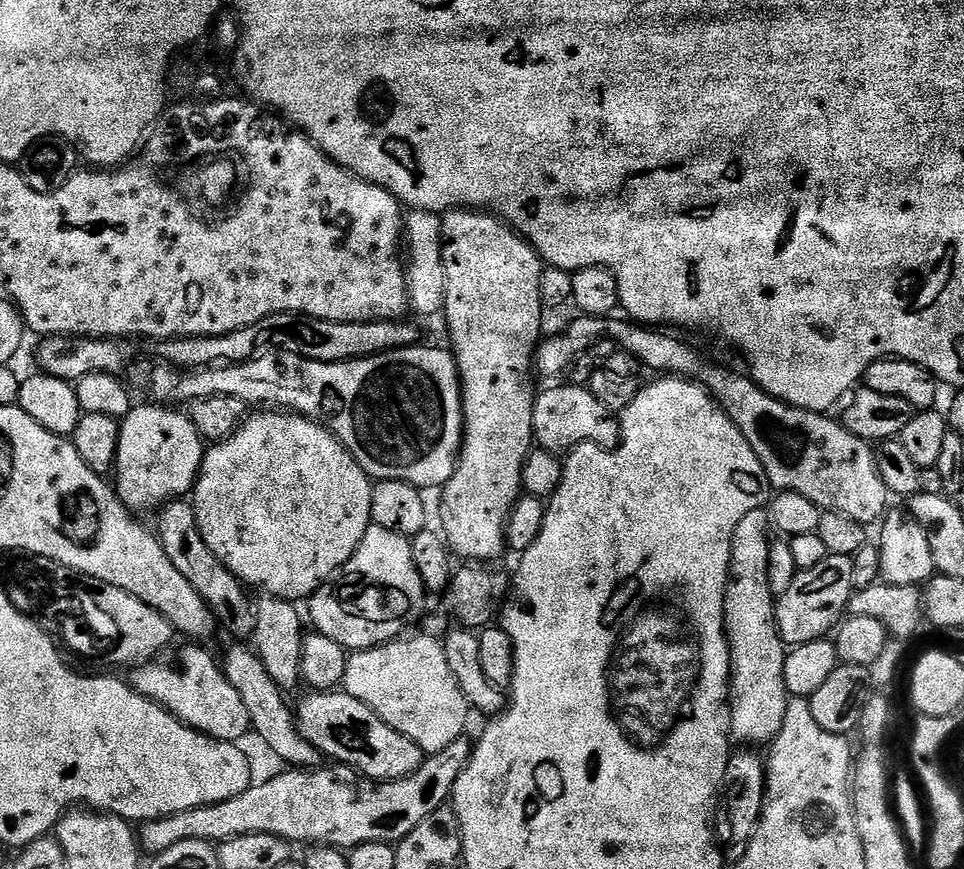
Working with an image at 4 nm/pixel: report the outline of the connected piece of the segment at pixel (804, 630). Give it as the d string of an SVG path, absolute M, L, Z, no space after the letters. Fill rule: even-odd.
M828 556L818 566L797 571L794 582L776 601L776 629L785 645L823 640L839 625L854 589L854 566L850 556Z

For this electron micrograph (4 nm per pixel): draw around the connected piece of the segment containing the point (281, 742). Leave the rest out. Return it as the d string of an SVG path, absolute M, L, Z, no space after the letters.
M236 642L233 648L225 650L222 669L226 679L238 690L238 695L242 698L247 713L250 714L251 729L267 741L267 745L278 754L284 766L291 766L296 770L311 770L317 767L321 763L322 754L296 727L293 709L290 704L288 708L287 702L284 701L285 693L274 682L274 678L266 674L266 666L262 666L260 657L255 651L251 647L243 648L240 644L243 643Z

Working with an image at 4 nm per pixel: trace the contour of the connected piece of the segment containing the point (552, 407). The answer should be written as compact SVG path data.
M587 387L548 388L544 393L541 391L532 404L532 435L543 451L553 454L580 444L599 444L611 450L620 443L620 422L609 408L588 392Z

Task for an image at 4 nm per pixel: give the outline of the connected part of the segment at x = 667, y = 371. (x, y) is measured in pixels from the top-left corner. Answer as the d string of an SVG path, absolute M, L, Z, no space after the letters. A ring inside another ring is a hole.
M583 314L577 315L575 318L577 320L570 321L565 332L560 332L557 336L550 337L549 340L547 337L536 349L534 368L539 375L541 372L544 376L560 376L587 348L589 351L598 342L613 340L617 349L634 354L634 358L638 358L647 371L649 368L650 371L656 372L652 374L659 374L664 378L683 378L702 384L712 395L712 399L731 418L734 426L738 426L742 438L746 438L746 442L750 442L750 450L754 450L758 462L762 462L762 470L768 476L769 485L773 489L802 494L802 498L810 498L810 502L817 504L821 510L837 512L865 526L875 525L885 515L886 509L889 507L887 504L888 500L890 501L890 493L876 470L876 460L869 441L860 440L856 436L851 436L849 432L845 432L837 421L835 424L831 420L831 415L807 412L804 408L794 408L790 404L783 404L781 400L776 400L763 392L757 386L756 381L747 375L744 375L745 377L735 376L734 373L727 372L726 369L719 368L716 364L707 364L690 345L676 336L667 336L664 333L667 331L657 330L655 327L645 326L639 322L629 322L627 319L624 321L616 320L617 318Z

